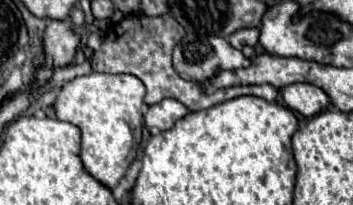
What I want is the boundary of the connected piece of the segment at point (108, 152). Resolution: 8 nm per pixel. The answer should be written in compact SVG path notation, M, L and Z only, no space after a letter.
M89 73L67 81L55 101L59 121L73 123L81 129L81 161L89 175L93 175L107 189L115 189L123 179L127 167L137 155L141 143L143 115L141 105L145 85L133 75L105 75Z

